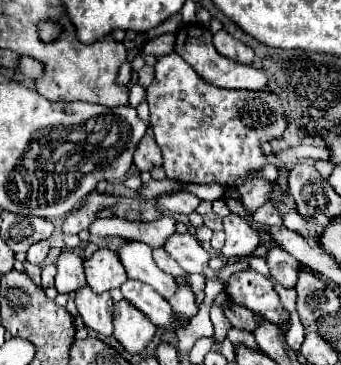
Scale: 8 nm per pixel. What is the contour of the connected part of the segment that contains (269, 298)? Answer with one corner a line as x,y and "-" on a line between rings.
253,268
233,274
225,284
225,294
231,302
261,314
275,324
283,324
289,318
289,312
279,302
273,282

